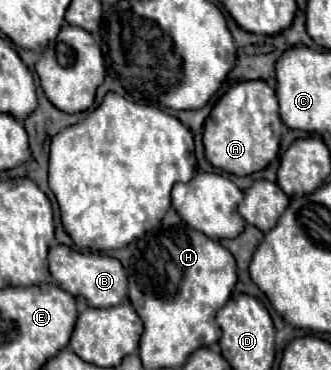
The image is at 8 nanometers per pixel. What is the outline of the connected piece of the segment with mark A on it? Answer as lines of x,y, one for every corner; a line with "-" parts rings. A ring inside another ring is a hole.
241,81
219,99
219,103
211,109
211,115
205,121
205,157
213,167
233,173
237,177
251,175
265,169
271,161
278,158
281,131
283,121
279,117
275,91
265,81

